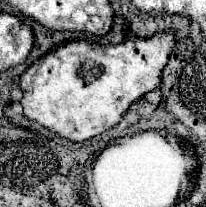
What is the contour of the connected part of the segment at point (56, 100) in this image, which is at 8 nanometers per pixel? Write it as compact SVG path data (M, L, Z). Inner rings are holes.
M172 31L156 33L146 39L128 39L120 45L100 45L88 41L64 43L58 49L46 53L36 63L32 63L28 71L20 77L20 87L24 91L24 115L70 141L86 141L94 135L100 135L110 127L118 125L132 103L136 103L160 85L162 69L166 67L168 57L174 51L174 43L176 41Z

